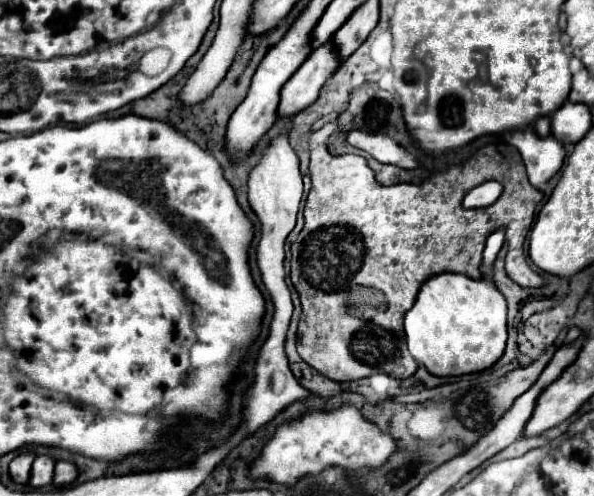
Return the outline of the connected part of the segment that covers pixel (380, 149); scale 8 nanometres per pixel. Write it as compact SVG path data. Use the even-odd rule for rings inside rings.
M352 130L348 134L348 142L354 148L366 150L378 162L392 162L402 168L418 168L420 160L412 156L406 148L402 148L390 134L384 132L366 132L366 130Z

